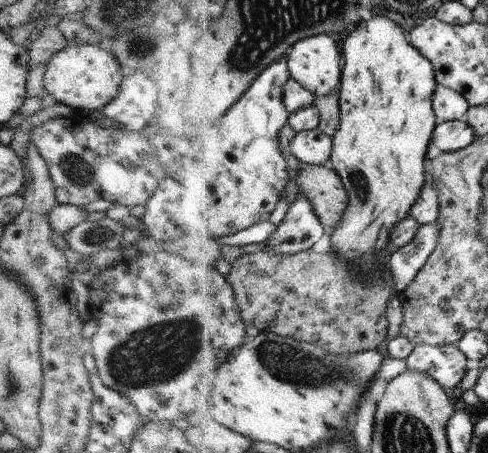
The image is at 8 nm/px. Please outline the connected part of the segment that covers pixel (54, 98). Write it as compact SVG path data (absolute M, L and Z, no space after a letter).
M72 45L57 52L46 64L43 84L45 94L52 102L60 102L73 108L76 113L96 112L102 110L116 98L123 77L126 75L122 65L110 54L104 45Z

